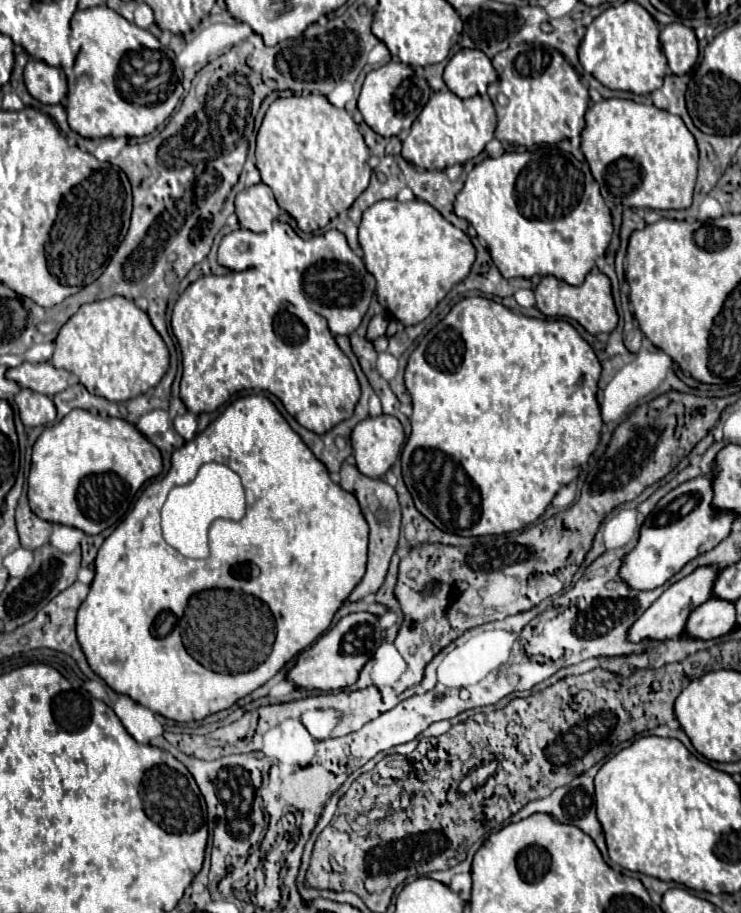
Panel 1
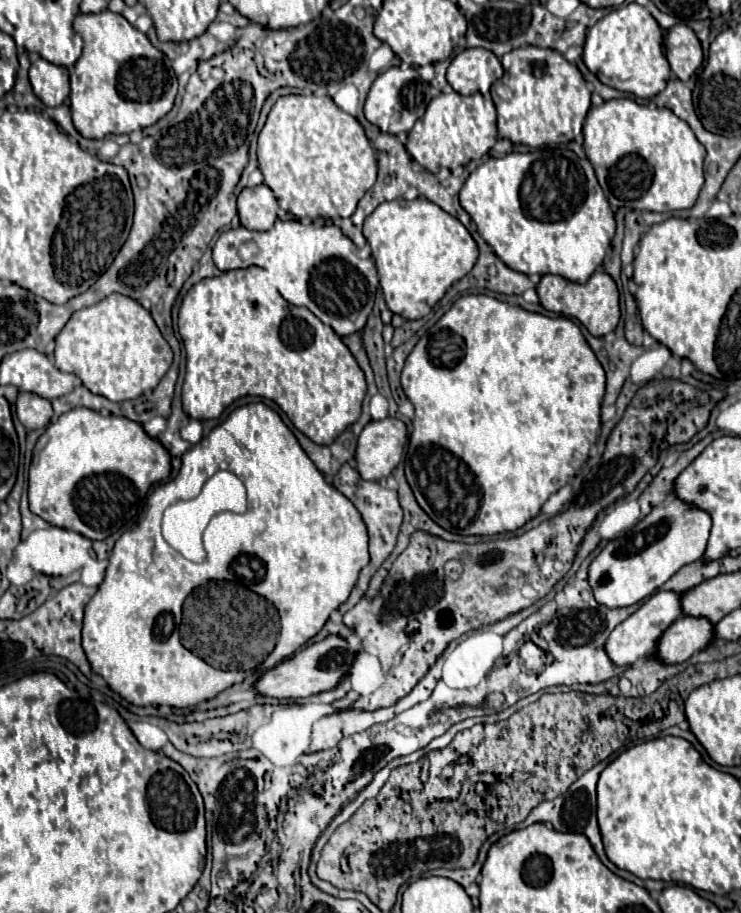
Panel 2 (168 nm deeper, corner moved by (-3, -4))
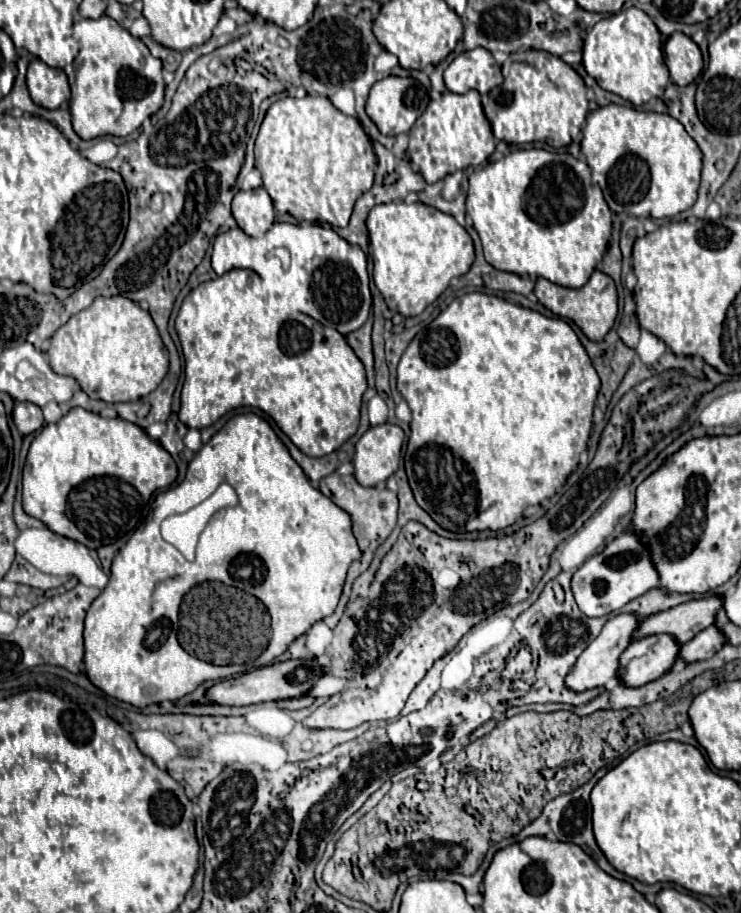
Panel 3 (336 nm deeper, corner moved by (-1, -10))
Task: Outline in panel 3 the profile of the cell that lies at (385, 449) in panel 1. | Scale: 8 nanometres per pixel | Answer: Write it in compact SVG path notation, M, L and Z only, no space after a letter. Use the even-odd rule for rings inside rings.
M382 423L370 427L356 443L354 453L354 477L364 487L374 487L396 473L400 463L400 451L404 443L404 431L398 425Z

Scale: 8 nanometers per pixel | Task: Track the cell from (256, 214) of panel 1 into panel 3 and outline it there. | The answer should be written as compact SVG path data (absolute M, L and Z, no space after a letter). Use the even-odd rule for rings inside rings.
M264 187L238 191L232 201L232 215L238 227L250 237L262 237L274 225L274 205Z

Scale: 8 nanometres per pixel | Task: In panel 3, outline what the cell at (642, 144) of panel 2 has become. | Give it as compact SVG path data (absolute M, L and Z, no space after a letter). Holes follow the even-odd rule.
M606 105L606 107L598 107L596 111L588 113L586 117L586 127L582 129L582 153L584 153L584 159L586 163L590 165L590 171L592 171L592 179L600 185L602 193L604 193L604 199L608 203L608 207L614 211L614 213L628 213L628 215L634 215L634 217L640 217L642 219L663 219L671 218L672 215L678 215L686 209L690 209L694 203L696 203L696 197L698 197L698 185L700 185L700 169L702 169L702 151L698 149L696 141L686 133L684 125L680 121L676 121L674 117L666 115L666 113L652 113L652 111L638 111L634 107L626 107L626 105Z

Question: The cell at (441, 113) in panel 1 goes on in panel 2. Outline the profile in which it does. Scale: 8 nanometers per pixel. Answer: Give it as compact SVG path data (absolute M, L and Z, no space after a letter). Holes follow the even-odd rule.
M456 91L440 93L428 103L424 117L418 119L414 129L408 133L406 151L430 173L438 173L442 167L452 171L490 151L490 147L498 141L496 121L497 112L491 95L484 97L474 93L464 97Z

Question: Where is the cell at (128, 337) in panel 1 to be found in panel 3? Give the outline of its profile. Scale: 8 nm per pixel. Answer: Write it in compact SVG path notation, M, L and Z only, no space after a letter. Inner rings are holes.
M122 295L96 297L88 309L70 317L68 323L62 325L52 335L52 345L48 349L48 361L50 361L50 367L58 375L74 377L88 397L102 399L106 403L138 401L140 397L152 393L160 385L164 375L168 373L168 351L158 335L158 329L150 313L140 309L138 303Z

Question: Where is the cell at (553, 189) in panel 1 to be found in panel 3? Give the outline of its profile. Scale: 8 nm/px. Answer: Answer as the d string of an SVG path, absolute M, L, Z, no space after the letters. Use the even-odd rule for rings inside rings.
M540 147L518 149L500 161L476 169L468 183L466 213L472 217L474 229L482 239L486 261L496 269L522 277L546 277L562 287L582 287L602 261L612 231L612 213L584 161L570 153L554 153Z

